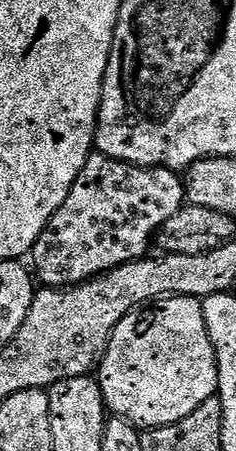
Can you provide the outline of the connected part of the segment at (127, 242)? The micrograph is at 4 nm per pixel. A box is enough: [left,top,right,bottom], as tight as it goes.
[31,154,186,288]

